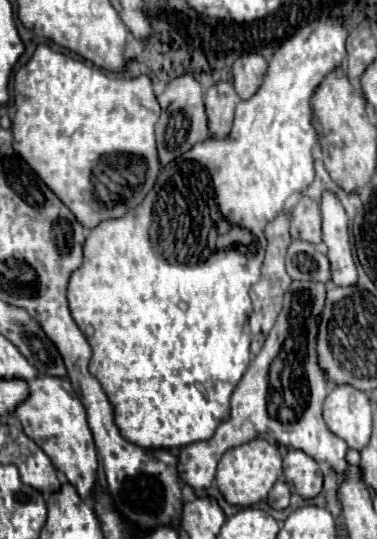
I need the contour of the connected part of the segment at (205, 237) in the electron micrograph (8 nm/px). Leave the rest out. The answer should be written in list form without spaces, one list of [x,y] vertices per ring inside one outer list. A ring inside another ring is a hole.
[[[335,18],[327,20],[317,20],[309,26],[305,26],[301,32],[297,32],[293,38],[283,42],[279,50],[273,54],[269,66],[267,66],[267,76],[263,76],[263,84],[257,88],[255,96],[249,100],[241,100],[235,110],[235,122],[227,138],[215,138],[209,136],[203,144],[195,144],[195,148],[187,150],[183,156],[177,158],[177,162],[167,164],[151,192],[147,192],[143,204],[139,208],[133,208],[127,212],[127,216],[121,216],[119,220],[103,220],[103,224],[97,224],[83,246],[83,264],[71,274],[69,286],[67,286],[67,298],[69,298],[69,308],[73,314],[73,320],[77,322],[79,330],[85,334],[87,342],[93,348],[93,356],[89,362],[89,372],[101,382],[109,402],[115,406],[115,424],[119,426],[121,434],[141,446],[141,448],[181,448],[191,442],[199,440],[209,440],[217,426],[229,416],[229,400],[239,384],[241,376],[247,370],[251,352],[249,352],[249,342],[251,342],[251,330],[249,330],[249,316],[251,316],[251,298],[249,298],[249,288],[259,282],[261,278],[261,264],[265,258],[265,248],[267,240],[263,236],[265,226],[275,220],[285,208],[285,200],[295,194],[295,192],[305,192],[307,186],[315,178],[313,170],[313,146],[317,144],[317,132],[311,126],[311,94],[315,88],[321,84],[321,80],[339,64],[343,64],[345,58],[345,40],[347,40],[349,30],[343,26],[343,22]],[[215,208],[217,212],[231,224],[249,230],[251,234],[235,234],[233,242],[229,248],[217,248],[219,238],[215,234]]]

